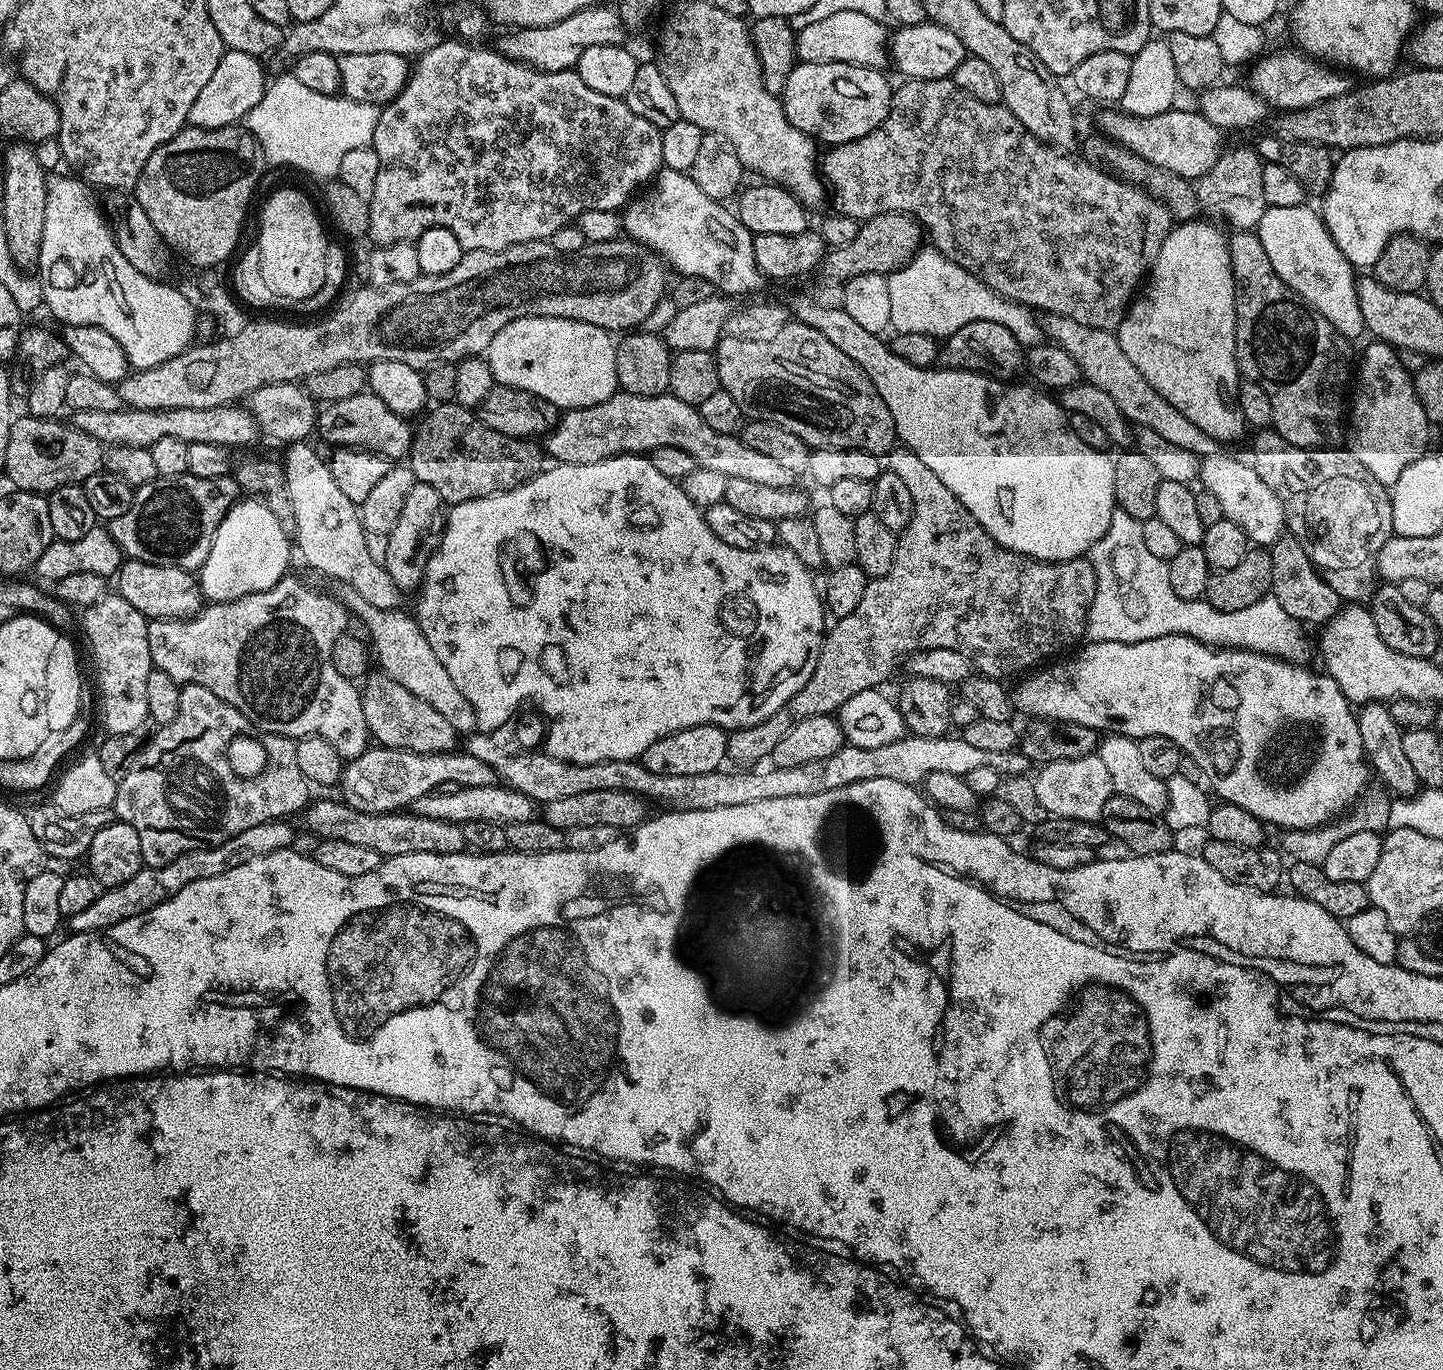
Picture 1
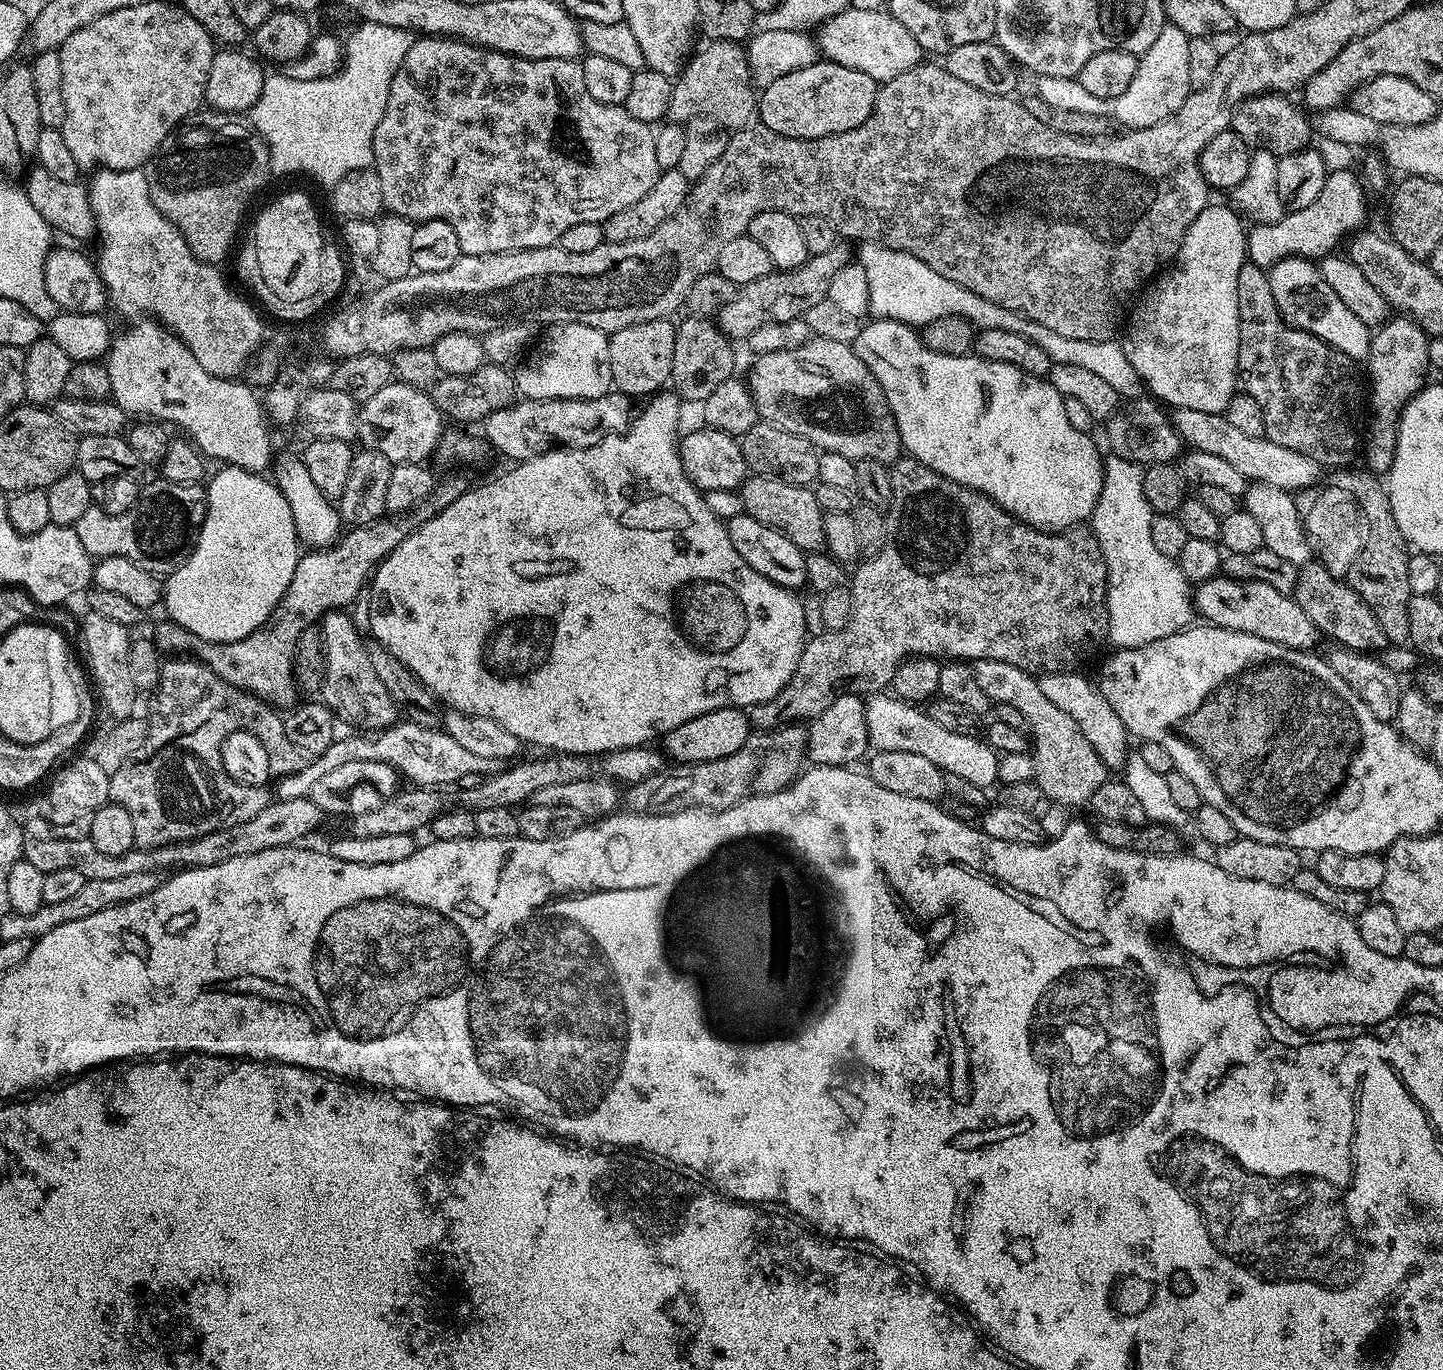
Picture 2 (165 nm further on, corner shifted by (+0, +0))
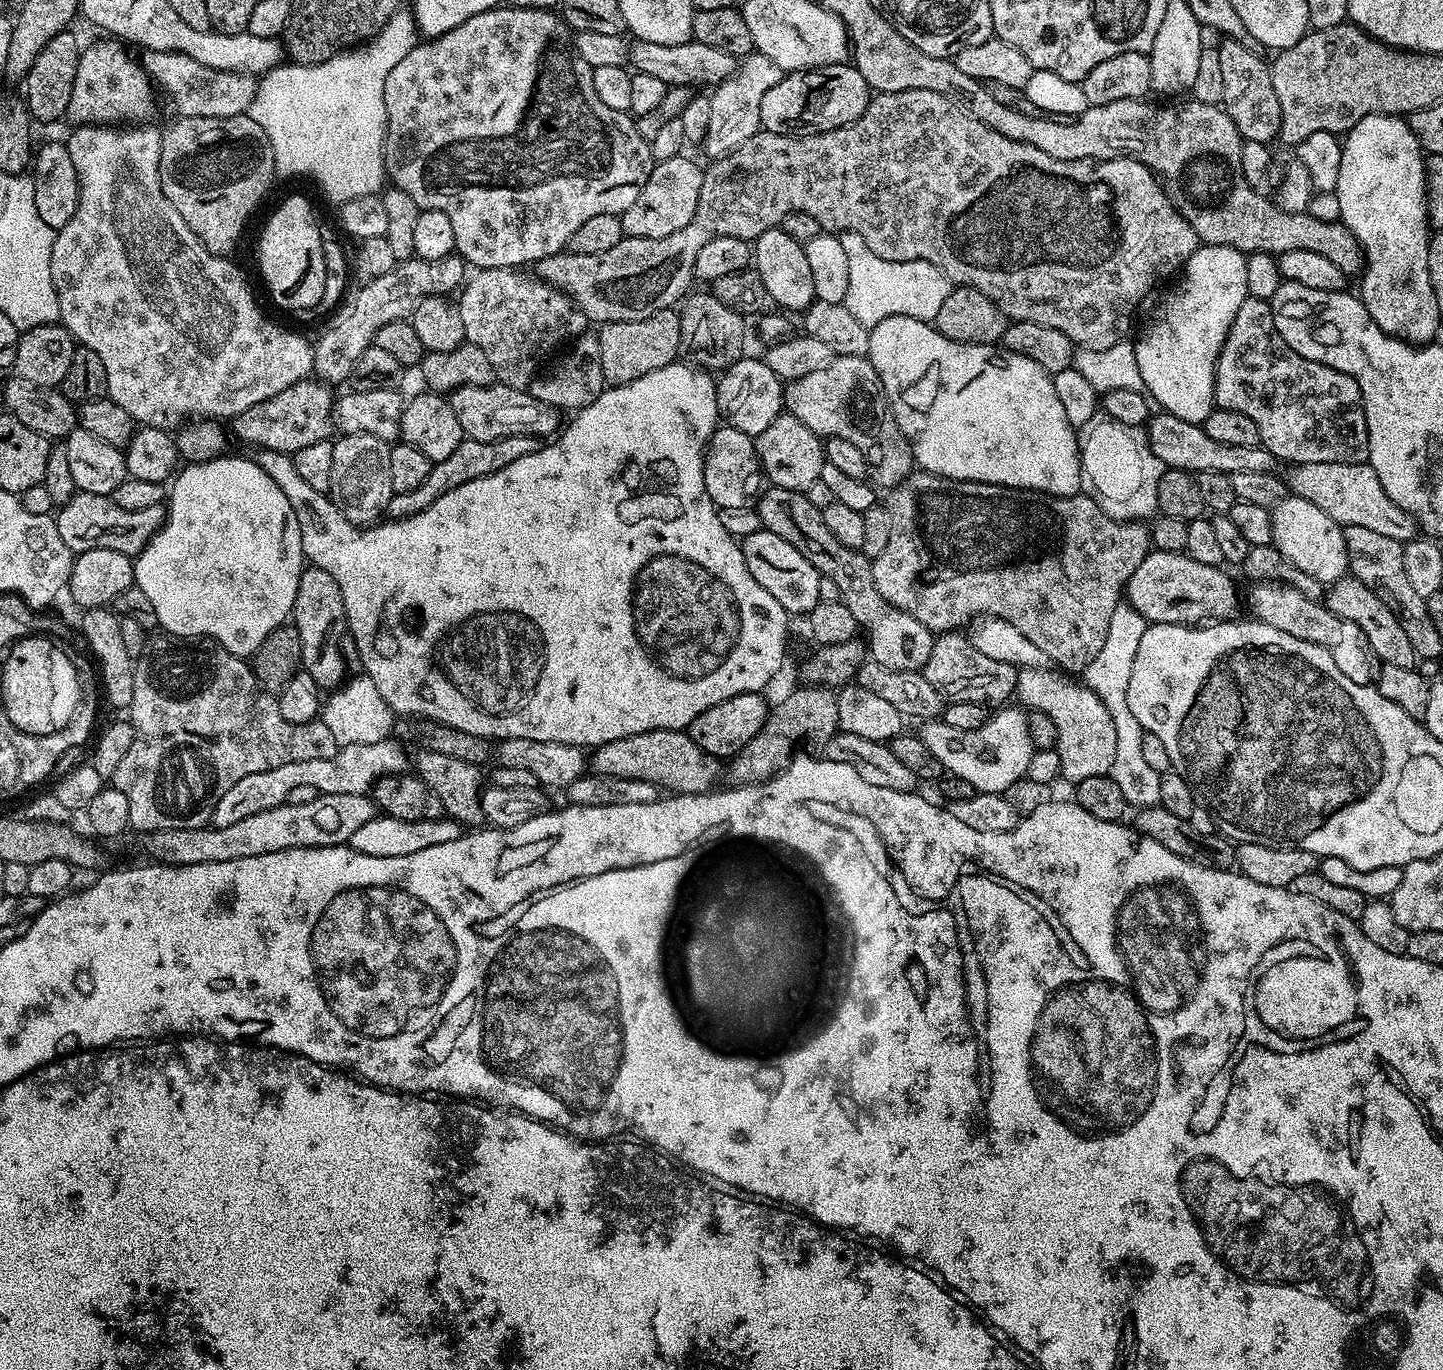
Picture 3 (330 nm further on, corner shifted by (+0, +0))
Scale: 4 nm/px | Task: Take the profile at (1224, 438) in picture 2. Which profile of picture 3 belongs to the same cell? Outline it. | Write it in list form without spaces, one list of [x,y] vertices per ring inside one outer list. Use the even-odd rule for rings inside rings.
[[[1306,462],[1293,464],[1287,469],[1286,483],[1291,495],[1301,496],[1314,506],[1326,510],[1334,522],[1341,526],[1366,526],[1376,534],[1386,534],[1401,542],[1415,540],[1418,535],[1418,521],[1411,512],[1402,510],[1398,502],[1386,494],[1382,482],[1371,464],[1343,464],[1342,462]]]

